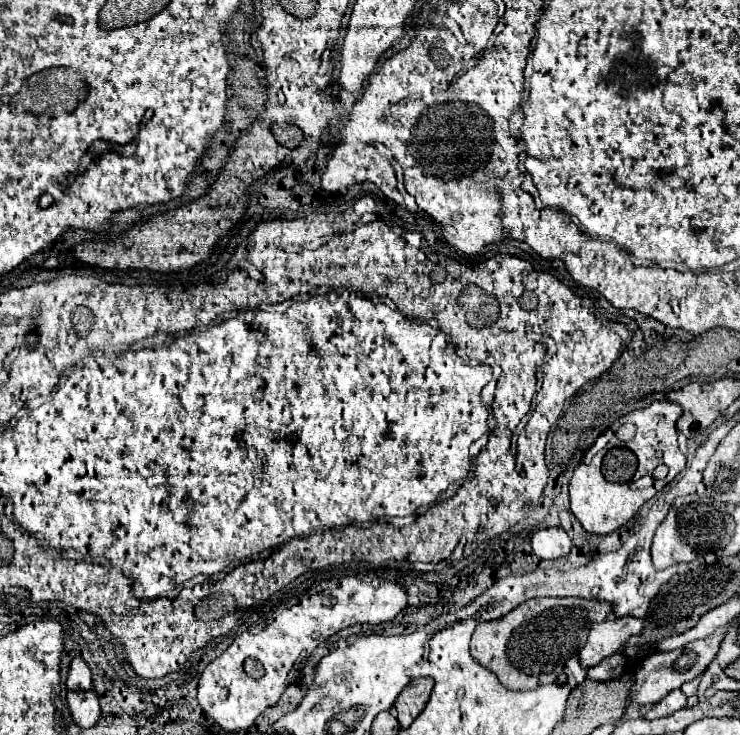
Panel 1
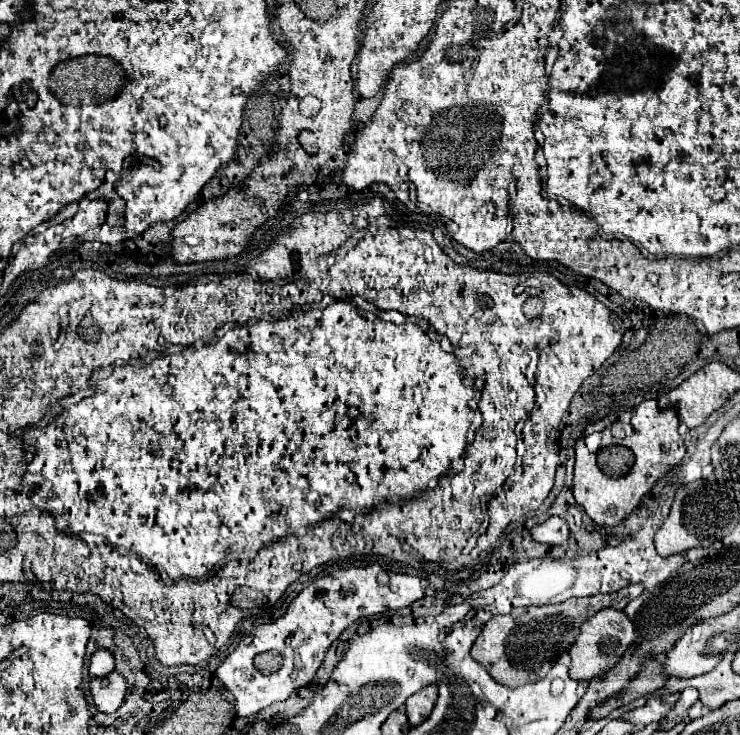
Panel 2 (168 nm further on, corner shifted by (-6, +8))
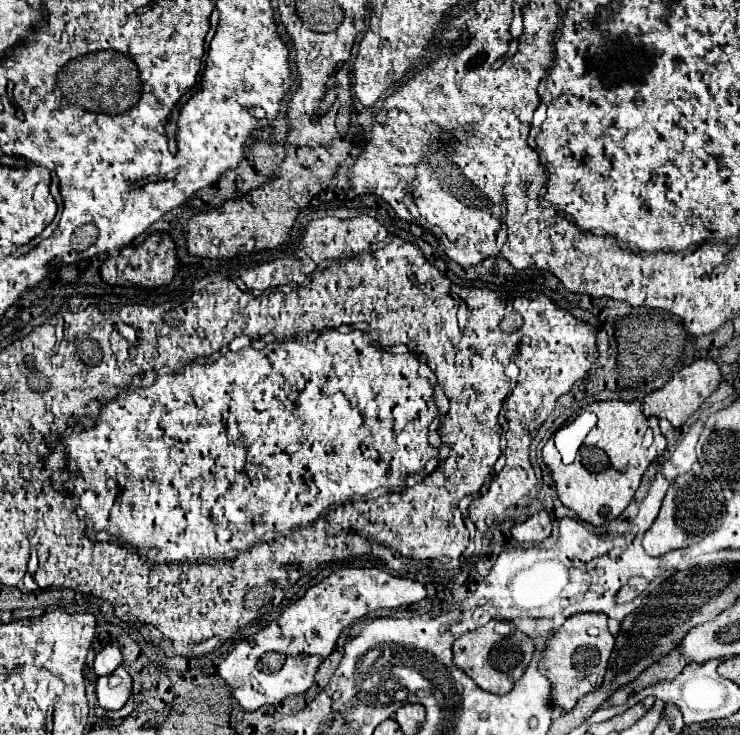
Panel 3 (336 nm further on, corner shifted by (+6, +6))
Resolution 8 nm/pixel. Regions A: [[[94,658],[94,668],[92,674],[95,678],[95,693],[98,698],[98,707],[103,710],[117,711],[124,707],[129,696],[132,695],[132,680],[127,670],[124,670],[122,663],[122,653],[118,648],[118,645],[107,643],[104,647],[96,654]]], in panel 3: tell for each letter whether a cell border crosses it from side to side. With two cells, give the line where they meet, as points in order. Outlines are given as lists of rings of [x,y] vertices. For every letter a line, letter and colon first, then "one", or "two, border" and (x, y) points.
A: two, border (121, 665), (112, 673), (95, 676)

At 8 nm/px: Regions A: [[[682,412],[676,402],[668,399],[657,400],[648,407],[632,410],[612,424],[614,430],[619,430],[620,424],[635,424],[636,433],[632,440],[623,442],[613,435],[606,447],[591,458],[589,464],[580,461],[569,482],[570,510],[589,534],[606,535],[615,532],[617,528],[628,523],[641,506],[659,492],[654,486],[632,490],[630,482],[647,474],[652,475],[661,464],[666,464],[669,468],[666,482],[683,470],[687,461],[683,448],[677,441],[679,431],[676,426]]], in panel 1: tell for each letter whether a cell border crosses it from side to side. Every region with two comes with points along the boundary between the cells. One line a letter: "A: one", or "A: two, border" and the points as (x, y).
A: one

